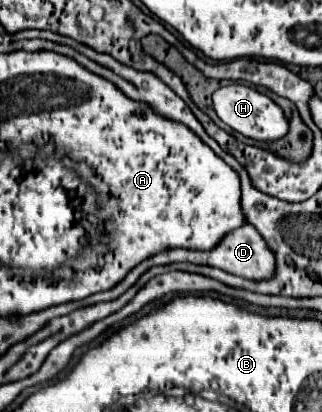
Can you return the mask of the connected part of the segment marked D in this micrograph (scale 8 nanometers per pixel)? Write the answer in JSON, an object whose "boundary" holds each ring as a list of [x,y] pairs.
{"boundary":[[[247,224],[227,234],[225,240],[215,250],[211,250],[211,266],[243,276],[247,280],[267,280],[275,276],[275,254],[271,254],[271,248],[267,248],[267,242],[259,236],[259,232]]]}

